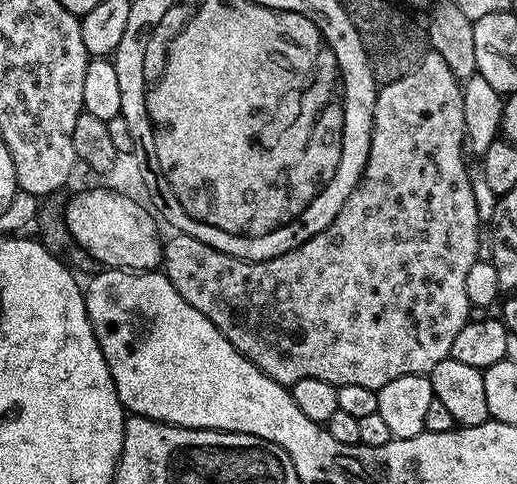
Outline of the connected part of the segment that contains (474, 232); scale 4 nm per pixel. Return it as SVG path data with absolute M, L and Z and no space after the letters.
M433 50L427 51L420 66L416 66L412 74L378 88L378 97L374 99L374 125L368 162L352 194L348 194L344 206L323 232L296 246L291 252L280 254L271 260L241 260L200 242L200 238L174 234L171 235L171 240L169 237L165 241L161 267L172 286L176 286L180 298L188 302L188 306L200 310L200 314L204 314L204 318L208 318L208 322L212 322L212 326L216 326L216 330L220 330L220 334L224 334L224 338L228 338L228 342L232 342L232 346L236 346L236 350L240 350L244 358L251 360L260 371L268 374L268 378L283 386L300 382L300 378L321 378L323 382L335 386L368 386L377 390L388 386L388 382L396 382L396 378L401 376L429 374L437 364L450 359L452 341L456 339L456 334L460 334L460 330L464 330L471 306L465 289L468 270L480 259L480 221L476 198L473 196L466 173L466 160L464 155L462 156L462 144L464 148L466 143L462 84L456 78L456 74L452 74L444 58L440 58L440 54Z

